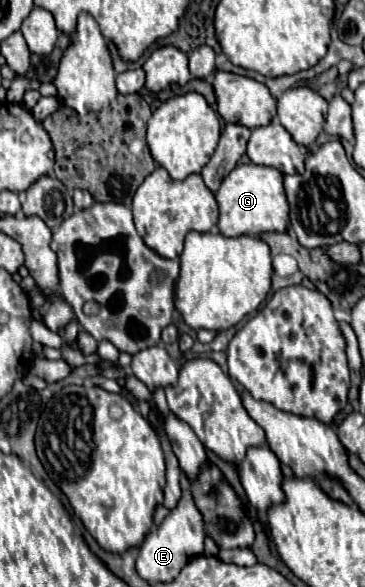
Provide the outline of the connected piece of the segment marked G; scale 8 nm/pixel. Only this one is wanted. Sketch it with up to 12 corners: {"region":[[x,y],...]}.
{"region":[[237,165],[221,183],[225,237],[285,231],[283,173]]}

